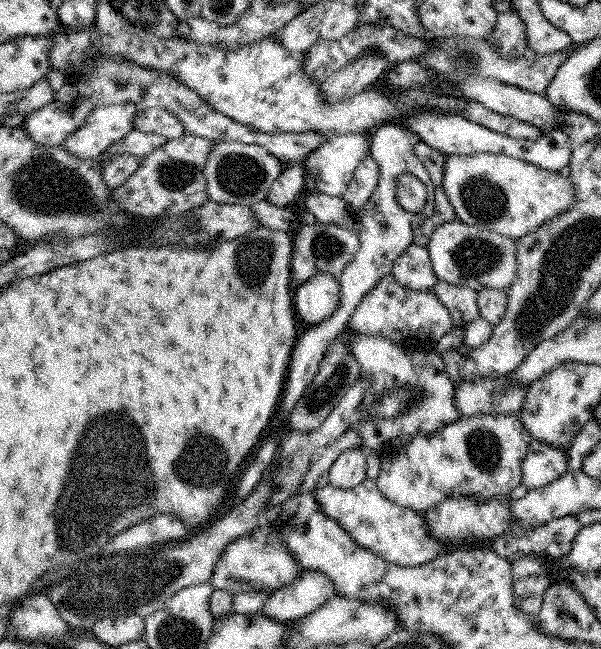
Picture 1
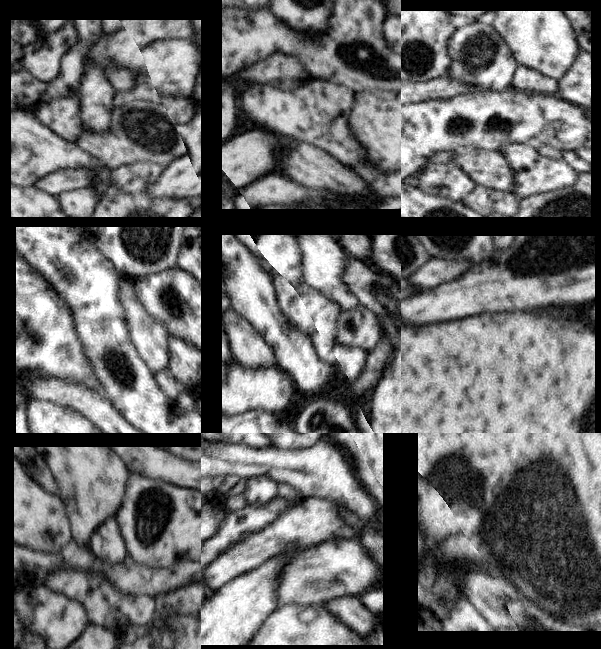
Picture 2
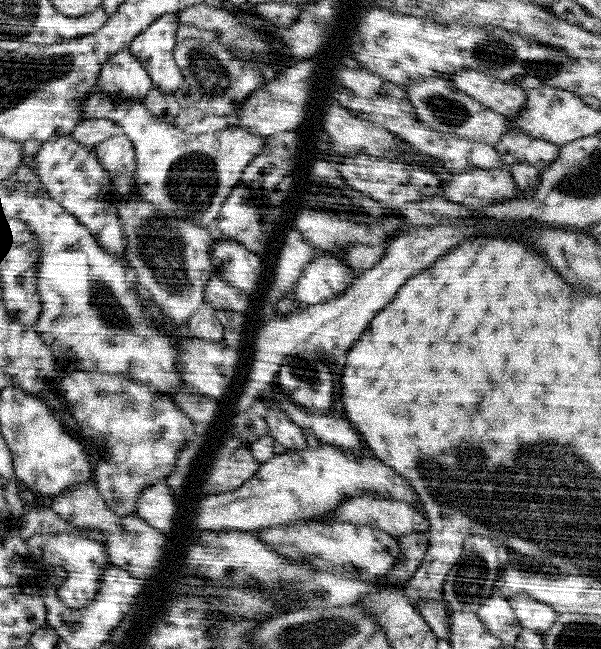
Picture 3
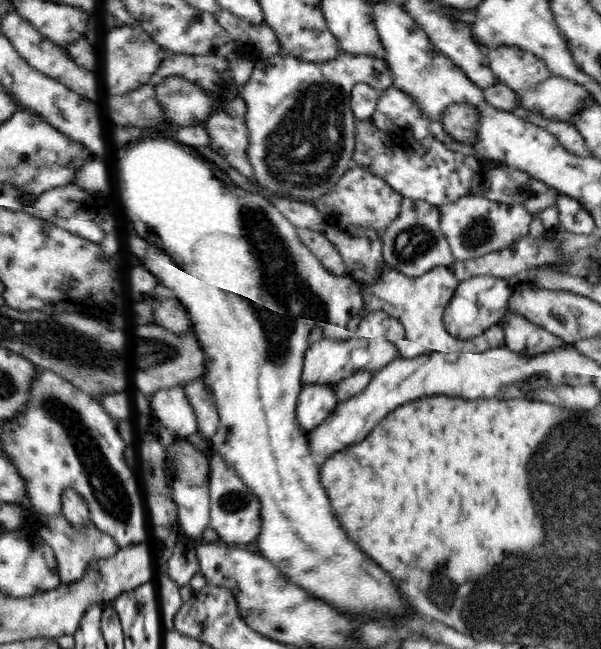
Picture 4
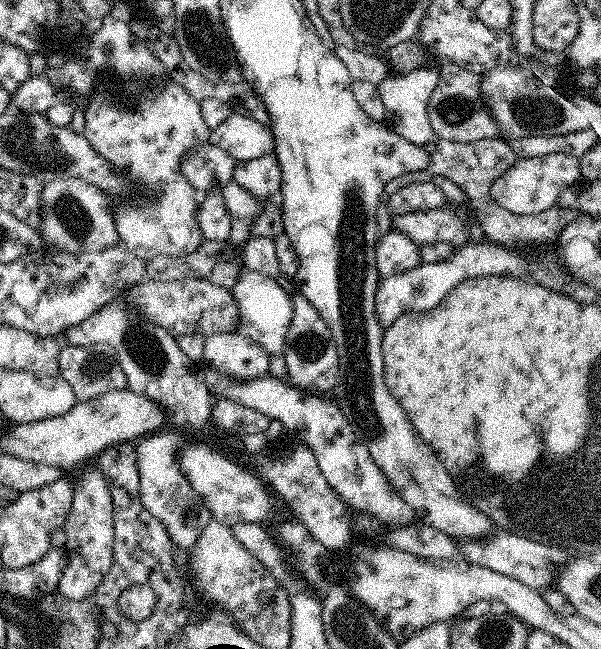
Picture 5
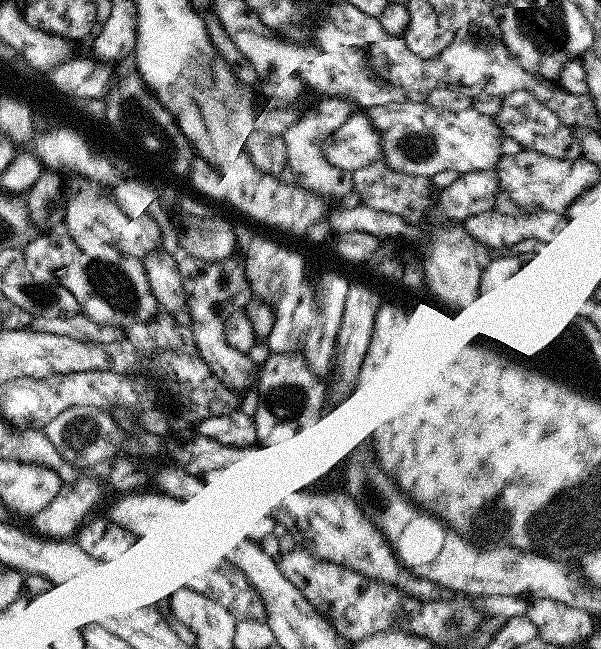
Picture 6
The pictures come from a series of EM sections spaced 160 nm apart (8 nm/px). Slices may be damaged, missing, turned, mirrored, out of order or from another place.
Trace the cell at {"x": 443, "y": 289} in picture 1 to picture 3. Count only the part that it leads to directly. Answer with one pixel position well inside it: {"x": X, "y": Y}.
{"x": 221, "y": 297}

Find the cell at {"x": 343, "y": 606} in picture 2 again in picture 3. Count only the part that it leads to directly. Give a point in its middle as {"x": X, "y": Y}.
{"x": 432, "y": 614}

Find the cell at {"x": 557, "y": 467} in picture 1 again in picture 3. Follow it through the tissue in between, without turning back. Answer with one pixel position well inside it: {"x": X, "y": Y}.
{"x": 155, "y": 509}

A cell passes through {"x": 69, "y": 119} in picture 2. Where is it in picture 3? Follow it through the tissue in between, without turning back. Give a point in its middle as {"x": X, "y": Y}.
{"x": 121, "y": 75}

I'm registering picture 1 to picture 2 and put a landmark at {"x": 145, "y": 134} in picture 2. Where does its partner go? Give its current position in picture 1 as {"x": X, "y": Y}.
{"x": 475, "y": 71}

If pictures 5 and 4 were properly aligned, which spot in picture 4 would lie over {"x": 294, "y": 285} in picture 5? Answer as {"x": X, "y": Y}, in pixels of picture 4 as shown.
{"x": 211, "y": 443}

